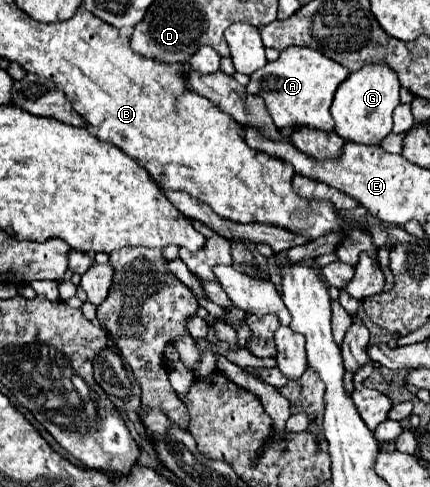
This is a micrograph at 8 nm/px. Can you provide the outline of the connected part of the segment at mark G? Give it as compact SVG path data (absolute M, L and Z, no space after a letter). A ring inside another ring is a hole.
M365 65L363 69L351 73L343 85L339 85L331 115L335 119L335 133L345 141L355 141L361 145L379 145L393 127L393 109L399 105L399 79L395 71L387 65Z

